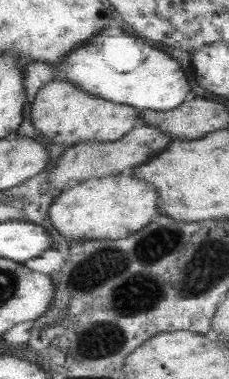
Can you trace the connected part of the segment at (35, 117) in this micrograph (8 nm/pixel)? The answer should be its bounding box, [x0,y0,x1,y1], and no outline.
[27,80,139,149]

